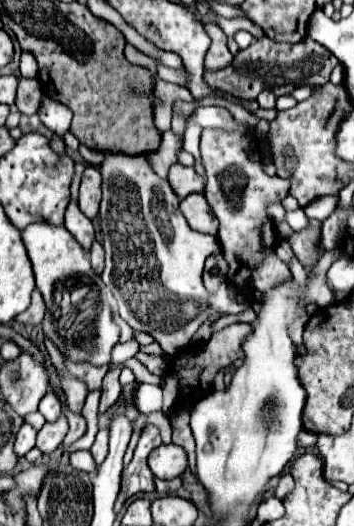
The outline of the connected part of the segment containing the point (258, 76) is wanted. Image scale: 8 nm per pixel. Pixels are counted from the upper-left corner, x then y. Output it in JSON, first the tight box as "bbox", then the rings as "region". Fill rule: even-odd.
{"bbox":[204,37,338,101],"region":[[[270,37],[254,39],[254,43],[248,49],[238,51],[234,57],[232,65],[228,65],[222,71],[206,71],[204,81],[218,91],[224,91],[228,95],[254,101],[260,91],[272,89],[276,95],[290,95],[296,87],[302,85],[322,85],[328,83],[332,69],[338,65],[338,59],[320,43],[312,41],[310,37],[302,39],[300,43],[286,45],[286,43],[276,43]]]}

